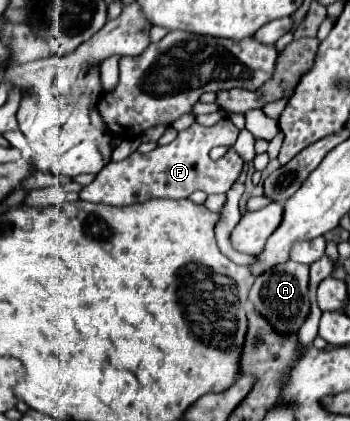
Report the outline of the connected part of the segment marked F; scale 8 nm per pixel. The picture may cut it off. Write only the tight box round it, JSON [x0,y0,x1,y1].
[80,120,244,206]

